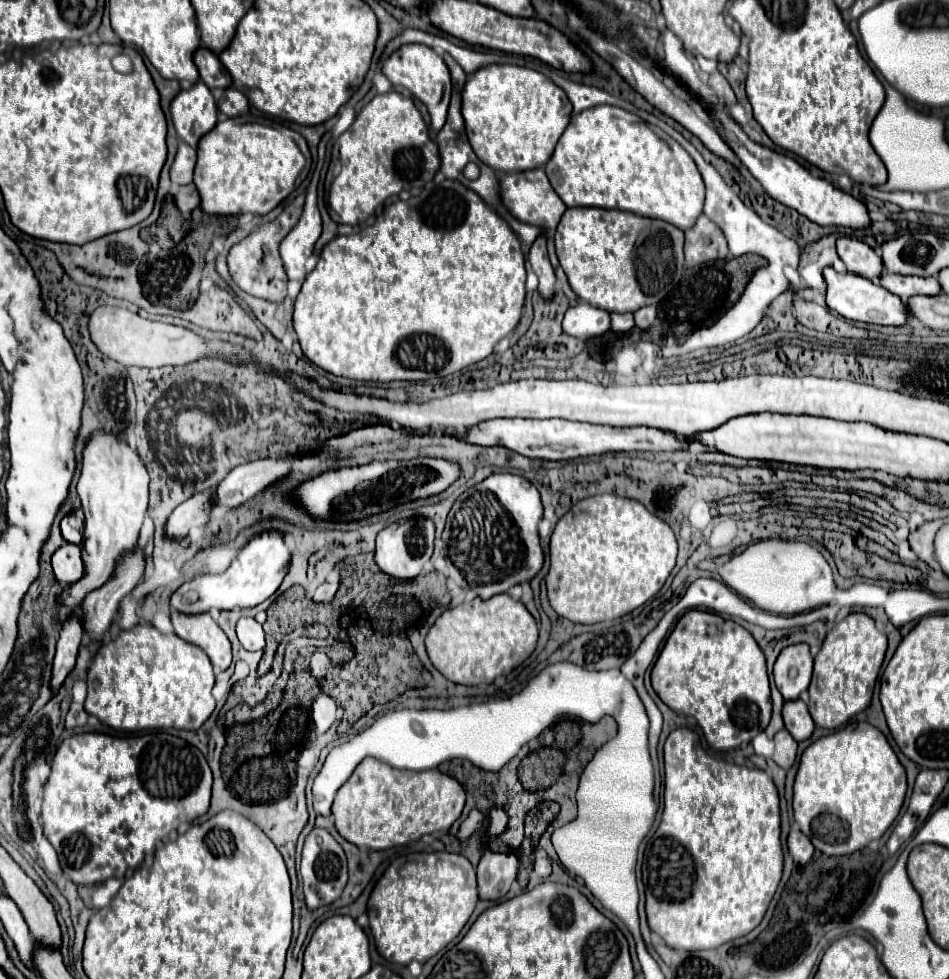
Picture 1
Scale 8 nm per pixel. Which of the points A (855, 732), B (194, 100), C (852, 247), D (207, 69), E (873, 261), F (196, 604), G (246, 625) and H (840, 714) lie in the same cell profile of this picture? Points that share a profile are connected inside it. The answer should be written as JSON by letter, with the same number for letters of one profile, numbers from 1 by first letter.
{"A":1,"B":2,"C":3,"D":4,"E":3,"F":5,"G":6,"H":7}

